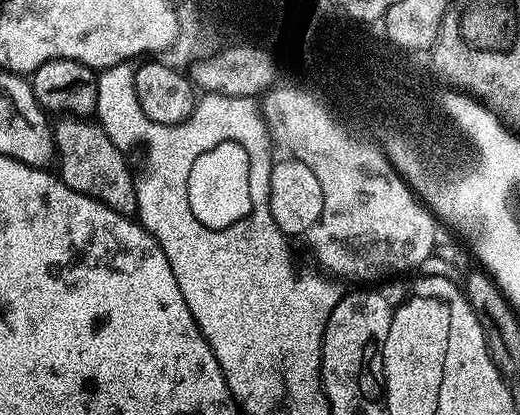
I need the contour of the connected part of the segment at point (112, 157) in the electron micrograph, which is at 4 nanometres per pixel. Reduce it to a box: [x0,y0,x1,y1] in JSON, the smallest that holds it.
[54,116,137,216]

